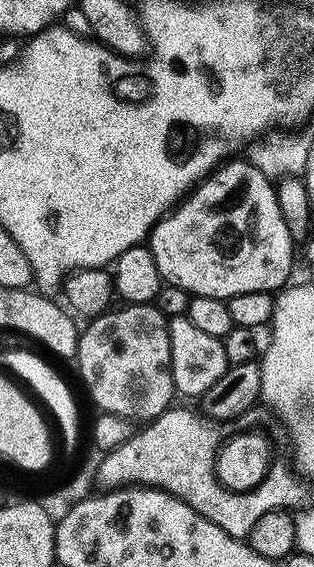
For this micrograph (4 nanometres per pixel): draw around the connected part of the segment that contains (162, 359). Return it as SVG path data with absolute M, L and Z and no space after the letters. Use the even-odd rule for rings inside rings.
M154 303L117 308L94 317L88 323L91 325L82 329L77 353L79 372L99 412L112 412L132 422L150 422L173 404L169 320Z

